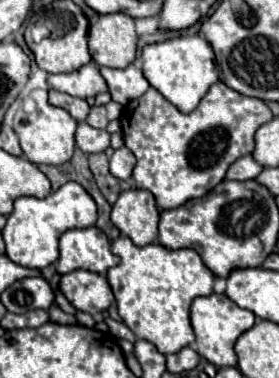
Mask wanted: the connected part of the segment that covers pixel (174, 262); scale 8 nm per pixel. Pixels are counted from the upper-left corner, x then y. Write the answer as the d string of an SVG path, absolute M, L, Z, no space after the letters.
M126 235L112 241L112 253L120 257L120 263L106 277L114 291L118 313L132 333L154 343L164 355L194 343L190 303L200 295L212 295L214 283L214 273L204 265L202 257L194 249L166 249L160 243L136 247Z

